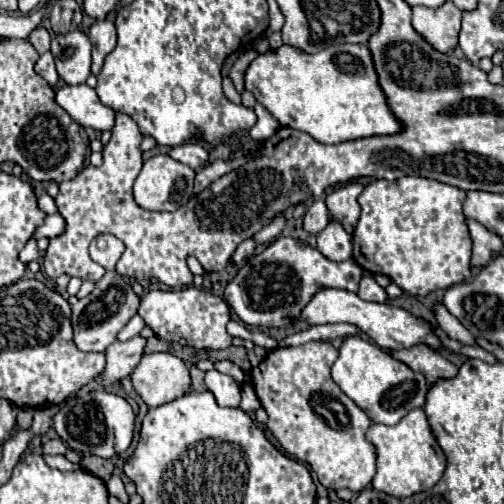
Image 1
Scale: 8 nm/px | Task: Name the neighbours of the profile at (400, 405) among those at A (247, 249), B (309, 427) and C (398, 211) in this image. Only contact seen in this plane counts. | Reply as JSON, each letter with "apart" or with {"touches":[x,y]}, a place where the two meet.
{"A":"apart","B":{"touches":[345,393]},"C":"apart"}

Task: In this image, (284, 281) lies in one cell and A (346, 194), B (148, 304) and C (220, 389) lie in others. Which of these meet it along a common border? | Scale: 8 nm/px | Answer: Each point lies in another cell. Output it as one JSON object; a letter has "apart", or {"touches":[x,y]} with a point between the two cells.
{"A":"apart","B":{"touches":[226,301]},"C":"apart"}

